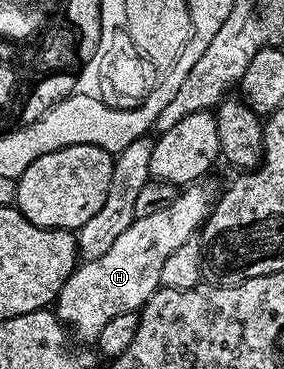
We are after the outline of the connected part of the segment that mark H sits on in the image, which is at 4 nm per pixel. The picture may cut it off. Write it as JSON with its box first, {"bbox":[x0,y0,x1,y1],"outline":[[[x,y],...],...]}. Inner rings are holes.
{"bbox":[56,183,216,343],"outline":[[[191,183],[179,192],[178,197],[164,211],[156,215],[137,218],[128,231],[100,255],[100,259],[82,261],[74,274],[58,292],[56,312],[63,325],[72,327],[75,338],[82,343],[97,342],[101,329],[115,315],[138,313],[147,299],[162,285],[164,259],[184,242],[191,240],[210,215],[216,200],[216,189],[207,183]]]}

